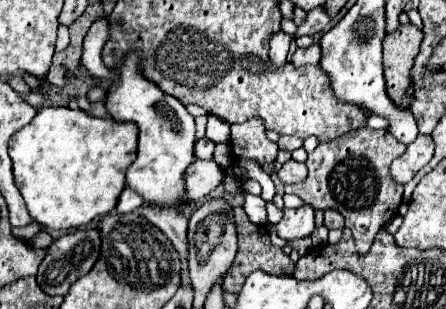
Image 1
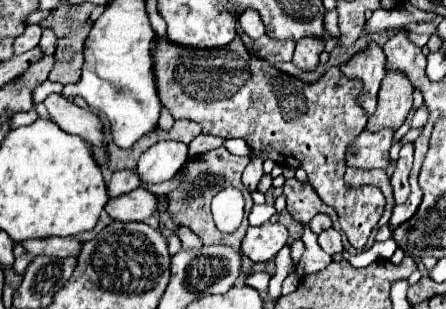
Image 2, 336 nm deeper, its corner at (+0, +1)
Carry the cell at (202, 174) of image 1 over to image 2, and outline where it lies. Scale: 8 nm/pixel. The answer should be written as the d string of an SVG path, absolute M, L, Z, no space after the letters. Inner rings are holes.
M138 187L132 193L110 199L104 209L112 221L124 223L124 221L146 221L152 213L156 213L156 205L158 199L144 187Z

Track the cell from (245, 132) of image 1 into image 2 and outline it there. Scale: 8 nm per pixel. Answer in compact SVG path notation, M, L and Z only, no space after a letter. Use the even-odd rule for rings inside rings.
M218 147L214 151L208 151L208 153L200 155L198 159L188 161L186 167L178 173L178 175L184 175L180 187L170 191L170 193L166 193L168 213L170 213L172 221L174 221L174 225L186 225L188 229L192 229L202 239L204 245L214 245L216 241L224 241L226 245L232 245L234 249L240 249L240 241L244 239L246 229L248 229L248 213L250 213L252 205L254 205L254 201L250 197L250 191L240 181L242 171L248 165L248 161L250 161L248 157L236 157L236 155L228 153L224 147ZM228 185L234 185L234 187L238 187L242 191L242 195L246 199L246 217L244 217L242 225L234 233L230 233L230 235L216 235L216 225L214 225L212 213L210 213L210 201L212 201L212 197L218 191L222 191Z

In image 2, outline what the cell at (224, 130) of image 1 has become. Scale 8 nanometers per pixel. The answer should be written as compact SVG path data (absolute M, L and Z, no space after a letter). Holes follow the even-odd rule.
M158 141L140 155L136 173L142 183L160 183L172 179L188 161L188 145L180 141Z

